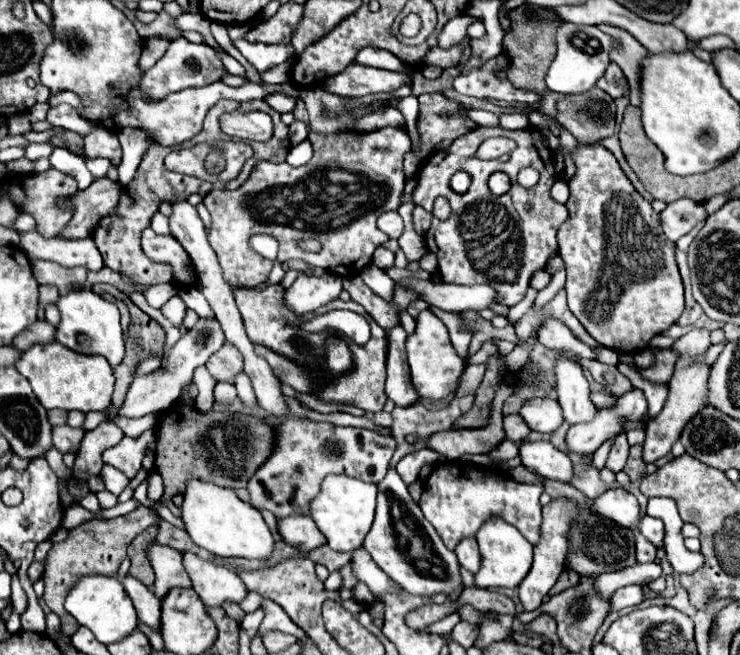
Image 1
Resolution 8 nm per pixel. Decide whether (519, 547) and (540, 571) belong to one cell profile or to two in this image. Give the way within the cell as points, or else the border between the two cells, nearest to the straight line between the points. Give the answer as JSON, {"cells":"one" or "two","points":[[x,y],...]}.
{"cells":"two","points":[[517,589],[519,587],[520,581],[523,581],[523,578],[527,576],[529,570],[531,569],[533,563],[534,545]]}

